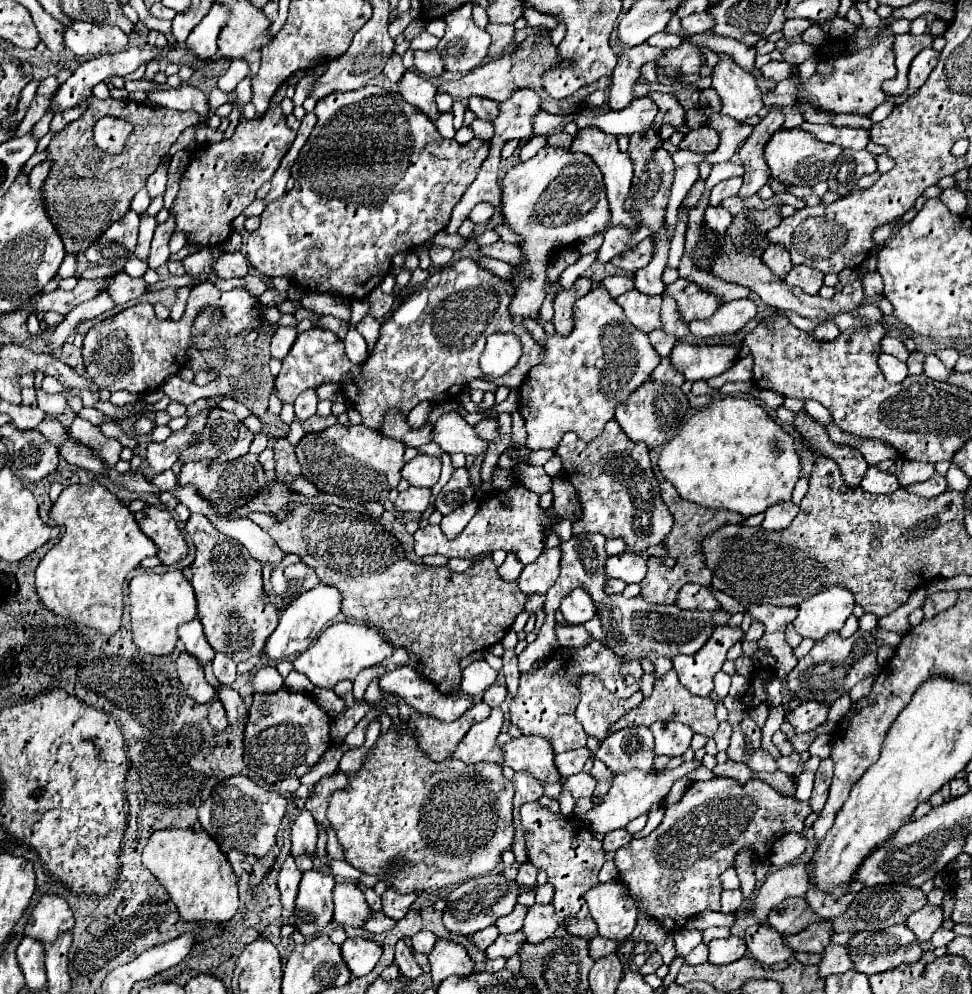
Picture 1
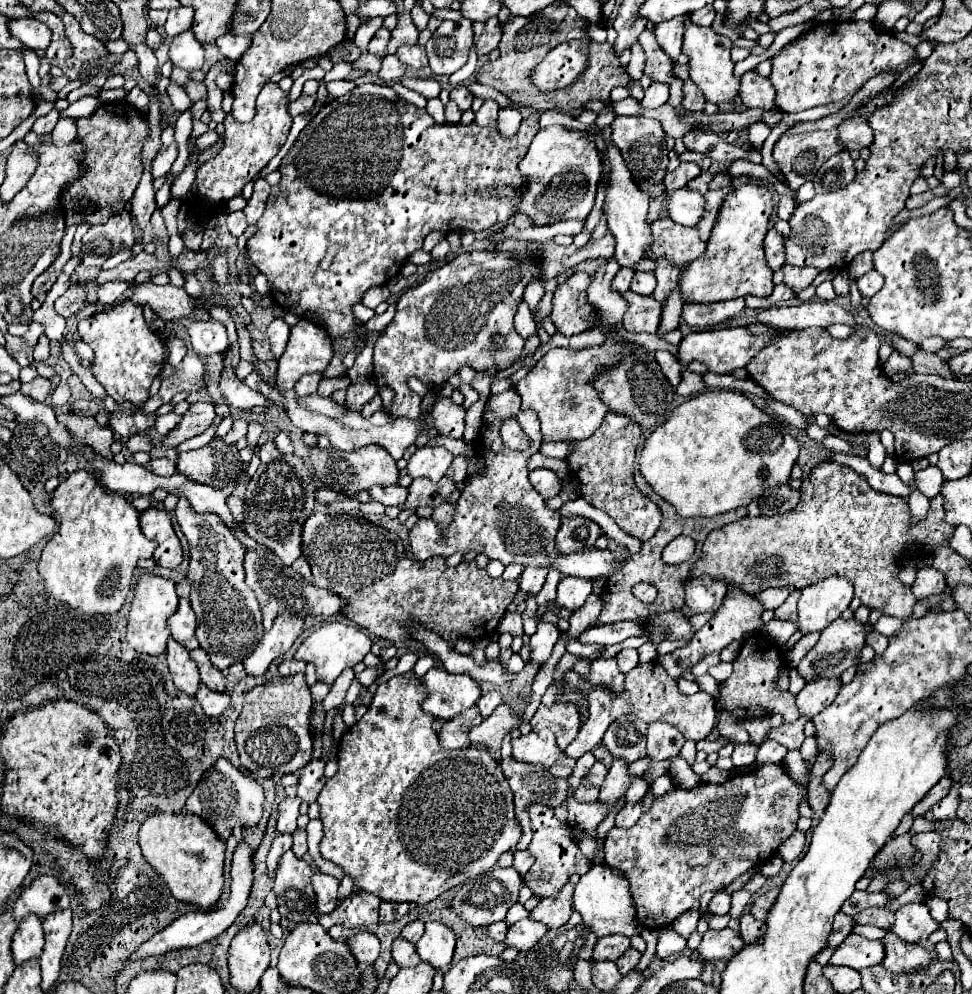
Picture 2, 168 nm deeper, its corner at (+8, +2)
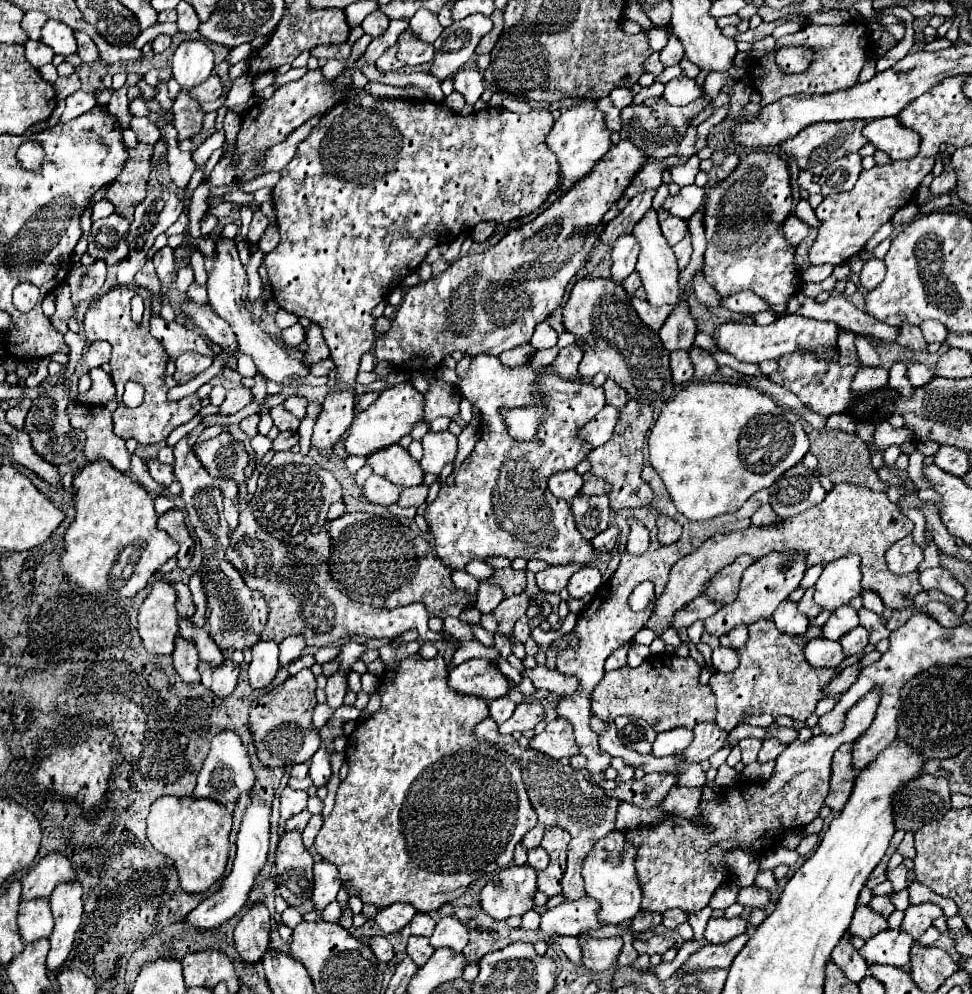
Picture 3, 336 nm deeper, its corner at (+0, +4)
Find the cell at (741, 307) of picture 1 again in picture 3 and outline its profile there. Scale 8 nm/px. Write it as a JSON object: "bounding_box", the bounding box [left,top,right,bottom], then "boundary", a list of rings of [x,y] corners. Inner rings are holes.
{"bounding_box":[692,271,720,307],"boundary":[[[702,271],[696,273],[696,277],[692,279],[692,291],[694,291],[694,295],[700,299],[700,303],[704,303],[706,307],[708,307],[708,305],[720,305],[720,295],[712,289],[712,285],[706,283]]]}

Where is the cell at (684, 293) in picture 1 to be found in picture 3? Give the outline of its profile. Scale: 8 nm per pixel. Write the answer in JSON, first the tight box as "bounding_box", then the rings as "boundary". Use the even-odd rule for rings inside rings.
{"bounding_box":[704,149,802,317],"boundary":[[[754,149],[740,159],[736,171],[724,181],[712,185],[706,193],[704,205],[704,231],[706,231],[706,253],[704,253],[704,277],[706,281],[722,295],[734,295],[738,291],[754,291],[760,299],[768,303],[768,311],[780,317],[790,301],[800,291],[802,277],[794,265],[794,245],[788,245],[782,225],[792,213],[792,187],[790,187],[790,169],[788,155],[778,151]]]}

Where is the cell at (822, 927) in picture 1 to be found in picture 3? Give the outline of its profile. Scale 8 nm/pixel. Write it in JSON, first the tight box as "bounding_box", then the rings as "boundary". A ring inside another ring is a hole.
{"bounding_box":[850,905,888,941],"boundary":[[[858,905],[856,907],[856,913],[852,917],[852,923],[850,923],[850,933],[868,941],[870,937],[874,937],[876,933],[884,931],[888,927],[888,921],[886,917],[874,913],[868,905]]]}

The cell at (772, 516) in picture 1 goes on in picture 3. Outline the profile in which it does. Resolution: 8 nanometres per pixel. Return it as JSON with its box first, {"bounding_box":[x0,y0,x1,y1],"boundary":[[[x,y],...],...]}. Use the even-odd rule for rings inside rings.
{"bounding_box":[770,463,826,519],"boundary":[[[804,463],[788,469],[788,473],[784,473],[784,477],[780,477],[770,489],[770,505],[782,519],[818,505],[824,497],[826,491],[818,481],[816,471],[810,471]]]}

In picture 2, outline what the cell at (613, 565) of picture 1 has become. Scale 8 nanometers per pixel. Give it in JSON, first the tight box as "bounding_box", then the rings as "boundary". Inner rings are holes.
{"bounding_box":[410,389,624,579],"boundary":[[[508,389],[500,395],[490,395],[484,411],[484,421],[480,429],[480,439],[490,443],[480,443],[478,451],[486,459],[486,471],[480,475],[472,475],[466,479],[464,493],[458,499],[456,515],[450,525],[446,539],[440,539],[440,531],[432,519],[418,519],[410,529],[410,547],[418,561],[426,561],[428,557],[450,557],[460,551],[467,553],[485,553],[490,559],[498,560],[504,565],[532,565],[532,567],[556,567],[562,575],[574,575],[584,579],[608,577],[624,565],[614,557],[612,551],[604,549],[588,549],[584,553],[574,553],[568,557],[558,555],[555,537],[561,525],[559,510],[553,511],[544,505],[544,499],[536,489],[528,483],[528,459],[540,449],[542,439],[530,439],[530,447],[526,451],[512,451],[502,443],[500,427],[508,417],[520,415],[520,397],[514,389]]]}

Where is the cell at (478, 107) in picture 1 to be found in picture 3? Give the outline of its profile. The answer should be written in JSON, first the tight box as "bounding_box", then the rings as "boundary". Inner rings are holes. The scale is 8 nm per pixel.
{"bounding_box":[452,69,484,105],"boundary":[[[460,69],[458,73],[454,73],[452,81],[454,81],[454,89],[464,95],[468,105],[474,105],[484,91],[482,75],[476,69]]]}

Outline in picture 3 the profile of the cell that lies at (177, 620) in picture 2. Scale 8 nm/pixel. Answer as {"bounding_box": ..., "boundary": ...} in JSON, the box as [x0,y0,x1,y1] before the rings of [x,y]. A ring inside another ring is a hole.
{"bounding_box":[174,583,196,617],"boundary":[[[176,583],[174,585],[176,589],[176,595],[178,595],[178,601],[176,601],[176,609],[182,617],[192,617],[196,607],[194,607],[194,601],[192,601],[192,595],[190,595],[190,589],[186,583]]]}

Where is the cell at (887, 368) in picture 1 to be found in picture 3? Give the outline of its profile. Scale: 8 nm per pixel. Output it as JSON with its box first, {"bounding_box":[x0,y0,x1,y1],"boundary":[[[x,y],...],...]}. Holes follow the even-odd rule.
{"bounding_box":[908,363,932,387],"boundary":[[[910,363],[910,365],[908,365],[908,379],[912,381],[914,387],[922,387],[922,385],[926,385],[932,377],[930,377],[930,373],[928,373],[928,369],[926,369],[924,365],[920,365],[920,363]]]}

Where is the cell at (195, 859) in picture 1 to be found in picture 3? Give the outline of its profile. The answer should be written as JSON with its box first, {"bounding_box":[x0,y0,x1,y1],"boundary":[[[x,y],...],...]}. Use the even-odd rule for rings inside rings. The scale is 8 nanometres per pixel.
{"bounding_box":[148,797,232,893],"boundary":[[[158,797],[148,817],[150,843],[156,851],[174,859],[182,889],[188,893],[208,891],[224,873],[228,861],[228,835],[232,829],[232,813],[218,801],[196,797]]]}

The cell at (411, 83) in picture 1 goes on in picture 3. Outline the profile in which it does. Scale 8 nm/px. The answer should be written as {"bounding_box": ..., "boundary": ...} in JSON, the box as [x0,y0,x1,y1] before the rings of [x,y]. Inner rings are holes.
{"bounding_box":[376,45,404,71],"boundary":[[[392,45],[390,49],[386,49],[384,55],[380,55],[380,59],[376,61],[376,67],[380,71],[398,71],[400,67],[404,67],[404,63],[396,59],[396,45]]]}

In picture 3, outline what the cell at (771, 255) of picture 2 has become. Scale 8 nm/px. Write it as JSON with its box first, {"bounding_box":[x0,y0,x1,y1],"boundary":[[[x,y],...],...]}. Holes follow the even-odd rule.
{"bounding_box":[784,215,810,245],"boundary":[[[790,215],[790,217],[786,219],[786,223],[784,223],[784,233],[786,233],[786,239],[788,239],[792,245],[798,245],[802,239],[808,237],[810,227],[808,227],[804,221],[800,221],[796,215]]]}

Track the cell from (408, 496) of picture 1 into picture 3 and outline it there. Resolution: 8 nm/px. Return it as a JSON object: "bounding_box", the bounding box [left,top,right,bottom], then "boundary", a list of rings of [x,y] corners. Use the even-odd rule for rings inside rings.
{"bounding_box":[364,475,402,505],"boundary":[[[370,475],[366,481],[364,481],[364,497],[370,501],[370,503],[376,503],[376,505],[392,505],[398,501],[400,493],[402,493],[402,487],[398,489],[394,483],[390,483],[388,479],[380,477],[380,475]]]}

